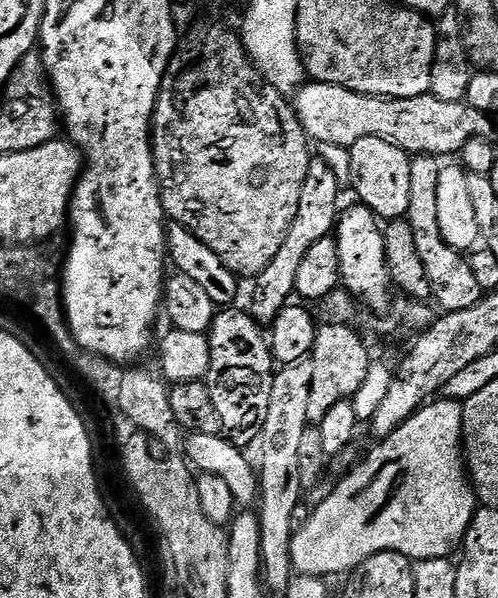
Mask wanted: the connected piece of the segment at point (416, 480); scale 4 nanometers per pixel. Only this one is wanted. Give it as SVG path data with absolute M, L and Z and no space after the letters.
M438 399L418 410L409 421L404 422L390 437L379 444L374 457L370 457L355 473L350 473L346 481L342 481L335 487L334 493L330 493L318 505L318 510L310 517L306 526L299 528L290 542L290 558L294 564L295 574L302 577L314 577L329 579L337 573L346 573L349 569L357 570L372 555L377 553L402 553L415 562L427 561L433 557L450 557L453 549L463 544L466 531L470 522L474 520L476 512L476 494L472 488L472 482L468 476L468 470L464 460L464 446L462 444L462 407L457 400Z

